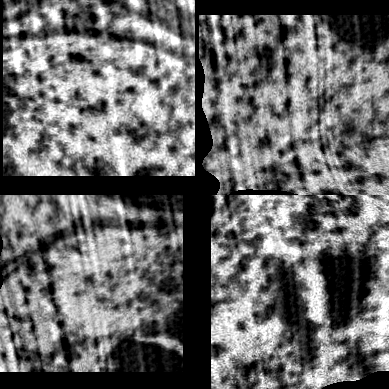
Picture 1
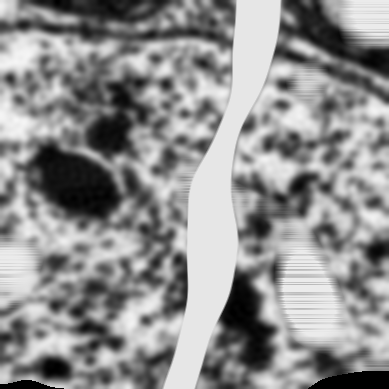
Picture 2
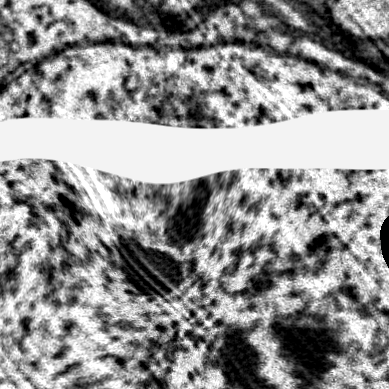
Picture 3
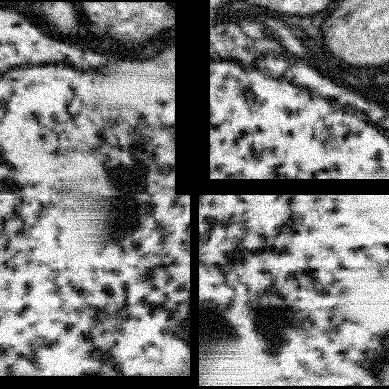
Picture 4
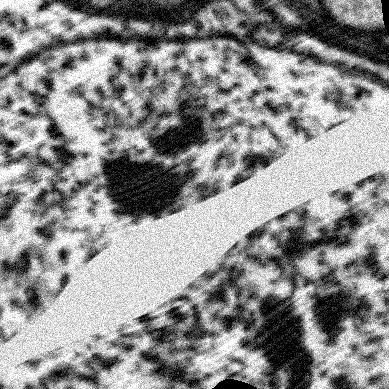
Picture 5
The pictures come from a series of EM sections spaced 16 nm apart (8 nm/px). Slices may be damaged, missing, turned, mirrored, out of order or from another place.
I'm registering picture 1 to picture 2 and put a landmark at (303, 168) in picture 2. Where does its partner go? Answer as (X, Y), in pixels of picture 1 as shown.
(150, 159)

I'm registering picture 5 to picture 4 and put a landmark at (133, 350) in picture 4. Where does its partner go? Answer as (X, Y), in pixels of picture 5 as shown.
(213, 366)

